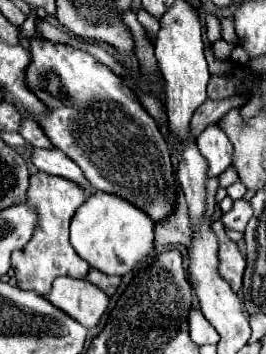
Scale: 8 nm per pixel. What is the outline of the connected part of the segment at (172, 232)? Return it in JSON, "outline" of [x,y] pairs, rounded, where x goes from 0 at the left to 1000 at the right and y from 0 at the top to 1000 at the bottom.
{"outline":[[[673,542],[665,588],[650,610],[635,610],[620,627],[583,638],[583,689],[628,695],[628,689],[695,689],[703,703],[718,701],[718,644],[711,644],[711,605],[703,576],[688,565],[688,548]]]}

